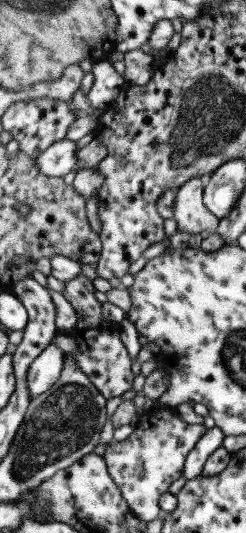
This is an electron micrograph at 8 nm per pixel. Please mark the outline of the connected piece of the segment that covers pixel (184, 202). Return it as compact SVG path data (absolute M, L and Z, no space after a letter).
M198 176L184 182L174 200L174 220L177 230L186 234L200 234L207 230L214 233L220 219L213 215L203 203L203 192L210 176Z

